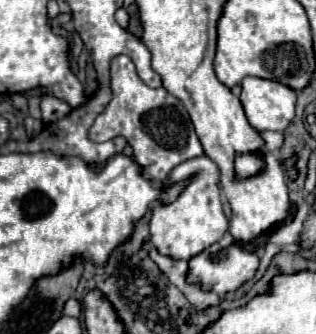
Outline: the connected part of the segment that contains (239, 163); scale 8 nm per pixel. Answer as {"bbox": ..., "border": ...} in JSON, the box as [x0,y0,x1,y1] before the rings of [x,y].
{"bbox":[234,152,266,180],"border":[[[262,152],[236,154],[236,160],[234,160],[236,180],[244,180],[244,178],[250,178],[250,176],[256,176],[264,168],[266,168],[266,164],[264,164],[264,154]]]}

